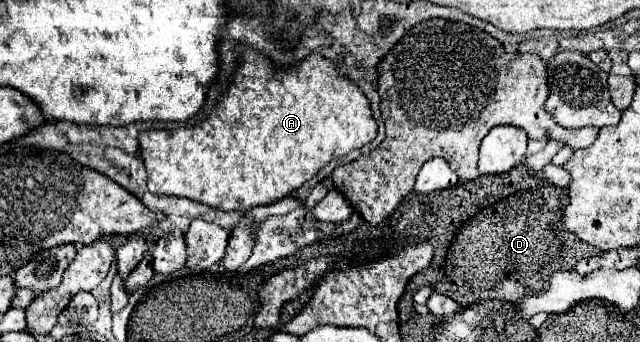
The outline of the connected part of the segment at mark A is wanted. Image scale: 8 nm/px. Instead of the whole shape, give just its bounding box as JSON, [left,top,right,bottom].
[139,50,377,212]

